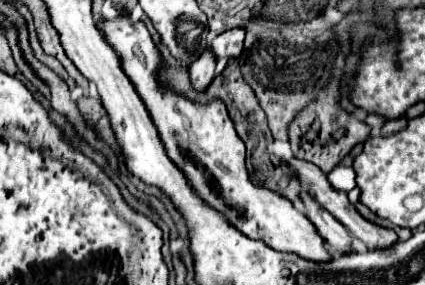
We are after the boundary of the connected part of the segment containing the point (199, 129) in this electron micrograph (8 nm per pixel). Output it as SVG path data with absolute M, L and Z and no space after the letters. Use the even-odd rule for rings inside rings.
M118 16L106 22L98 20L98 28L104 32L108 44L120 56L124 72L146 104L150 118L164 142L166 154L172 158L172 162L176 162L180 170L184 170L196 194L204 198L212 208L216 208L224 218L228 218L228 222L248 238L262 240L266 246L278 252L294 252L304 260L328 262L332 256L312 222L280 194L250 182L244 166L246 148L234 130L224 102L214 100L210 104L192 104L190 100L170 90L162 90L156 82L158 52L142 22L132 22L126 16Z

